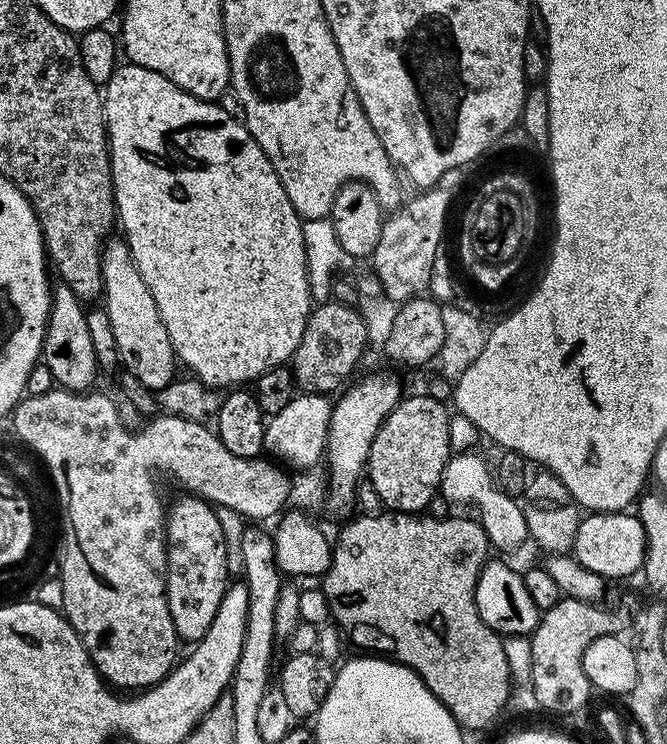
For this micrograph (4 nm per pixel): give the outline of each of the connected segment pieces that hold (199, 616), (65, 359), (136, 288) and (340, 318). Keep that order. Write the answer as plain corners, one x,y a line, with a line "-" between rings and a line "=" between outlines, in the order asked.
180,494
176,501
171,501
164,521
164,547
168,549
166,558
166,602
170,606
170,618
174,622
174,630
181,641
195,642
210,630
210,622
214,622
214,614
218,614
218,606
222,606
222,598
226,594
230,577
228,577
228,539
222,530
222,522
218,522
216,508
199,496
=
64,283
55,285
52,293
52,309
48,315
48,329
44,335
42,363
50,366
57,385
69,392
87,392
93,387
98,373
94,341
90,338
90,326
86,326
88,313
85,305
=
120,238
109,239
105,243
100,265
104,286
102,302
110,318
111,330
114,331
121,367
135,376
150,391
157,392
170,385
176,378
174,368
177,368
178,362
175,358
173,344
166,332
165,323
158,314
158,308
154,303
153,295
150,294
149,287
138,273
127,241
=
335,300
319,303
308,316
302,340
290,361
295,385
303,393
331,395
332,391
338,389
352,372
355,373
361,355
367,348
366,342
366,326
355,307

